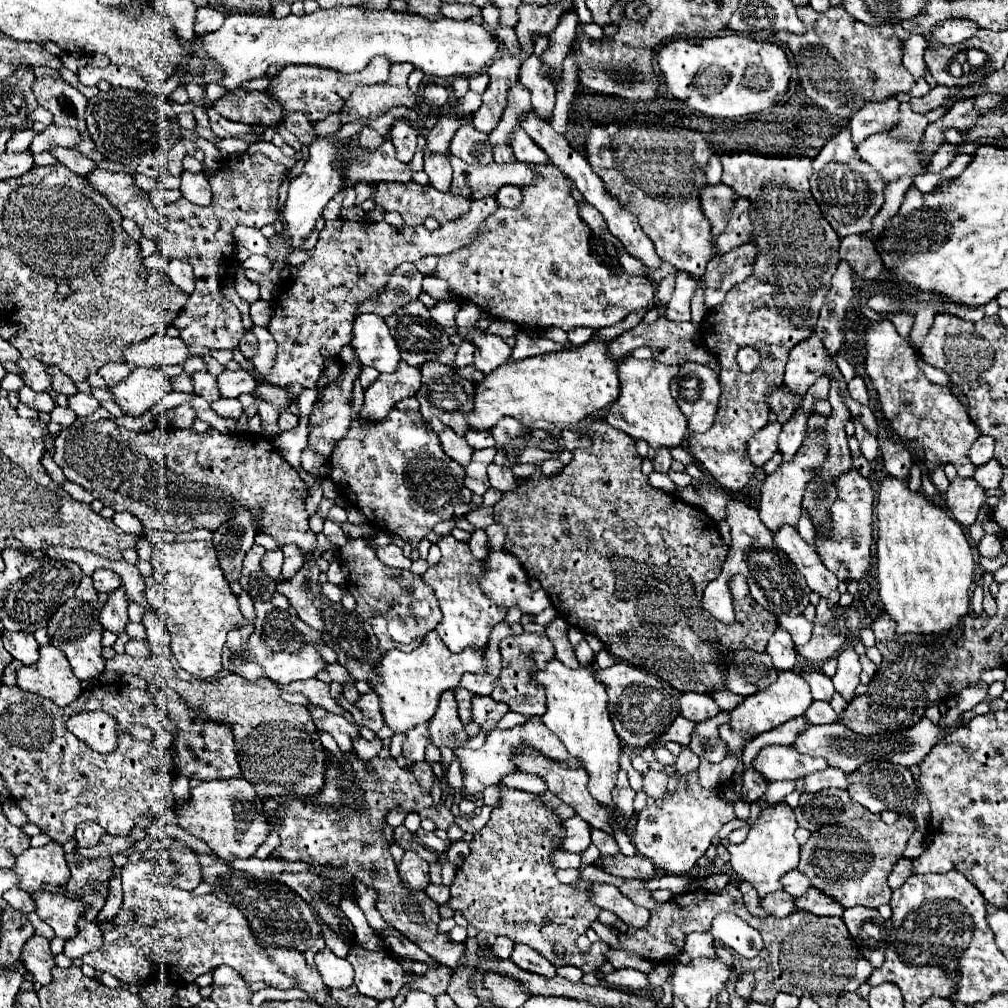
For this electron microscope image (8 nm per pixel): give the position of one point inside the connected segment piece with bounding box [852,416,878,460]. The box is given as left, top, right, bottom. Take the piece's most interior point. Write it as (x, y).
(868, 444)

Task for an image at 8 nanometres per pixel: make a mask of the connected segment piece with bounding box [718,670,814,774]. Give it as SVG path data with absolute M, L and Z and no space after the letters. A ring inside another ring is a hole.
M788 670L788 672L780 672L778 680L774 684L770 684L766 690L756 692L752 696L746 696L734 710L730 710L728 712L730 714L730 722L722 724L718 728L718 732L720 732L720 740L726 742L728 756L736 758L736 770L734 770L734 774L740 774L742 768L744 768L742 752L744 752L744 748L746 748L746 744L750 740L754 740L762 732L768 732L772 728L788 722L790 718L802 716L812 702L814 700L812 700L812 694L810 694L810 686L800 678L800 674Z

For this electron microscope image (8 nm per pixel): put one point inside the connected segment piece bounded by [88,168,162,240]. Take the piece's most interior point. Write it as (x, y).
(119, 188)

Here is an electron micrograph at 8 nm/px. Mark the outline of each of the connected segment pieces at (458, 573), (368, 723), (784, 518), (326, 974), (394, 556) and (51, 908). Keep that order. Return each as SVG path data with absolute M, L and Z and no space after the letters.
M448 534L442 536L436 544L442 550L442 560L436 566L428 568L426 574L422 576L426 584L430 584L430 588L434 590L440 610L444 614L444 618L436 626L436 632L452 652L462 652L468 646L476 646L484 650L492 628L504 620L506 610L498 608L478 588L478 580L474 580L474 574L478 574L478 568L482 568L482 560L476 560L472 556L466 542L458 542L454 536Z
M370 692L366 696L362 696L362 700L356 704L362 714L364 714L364 726L378 732L386 722L382 716L382 708L380 708L380 698L376 696L376 692Z
M814 430L814 436L806 436L800 450L794 454L794 458L790 462L784 462L778 466L776 472L768 474L764 486L762 486L762 494L760 494L760 520L766 524L768 530L780 528L782 524L792 524L796 526L800 512L802 512L802 496L804 490L808 486L808 482L814 478L814 472L822 468L824 460L828 456L828 448L826 448L826 434L824 430Z
M330 948L316 952L316 968L328 988L348 988L352 984L352 968L350 962L336 956Z
M382 546L382 548L376 548L376 556L378 556L378 560L382 560L384 564L394 566L394 568L406 568L408 570L410 564L412 564L412 560L406 558L402 554L402 548L398 548L398 546Z
M34 892L30 894L36 906L36 914L54 928L56 936L60 938L74 938L76 936L76 922L84 912L82 902L66 896L66 894L50 894L50 892Z

